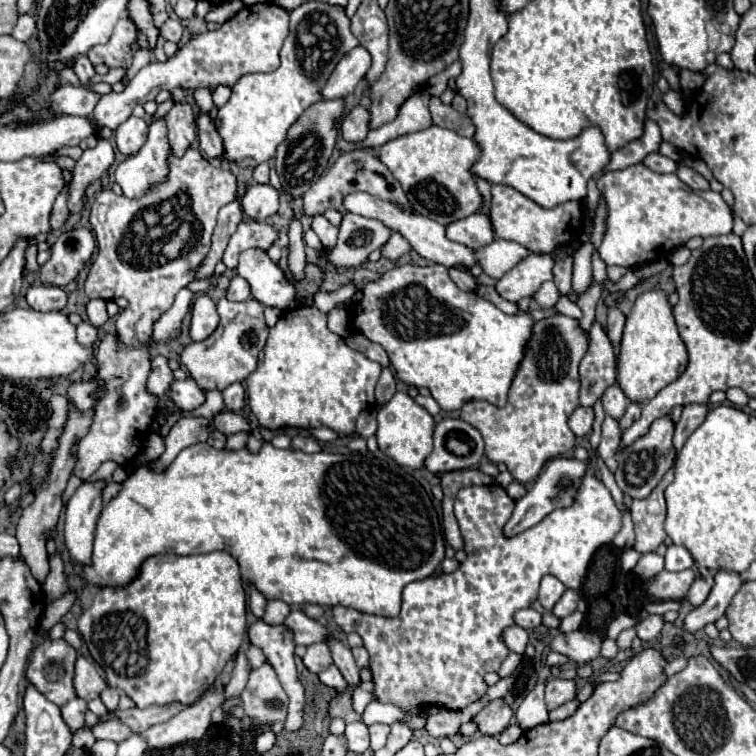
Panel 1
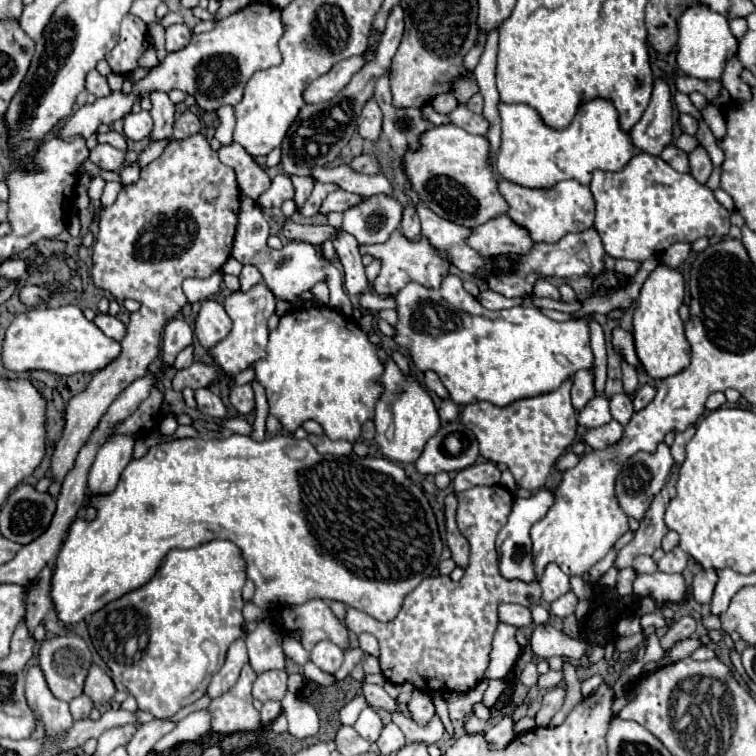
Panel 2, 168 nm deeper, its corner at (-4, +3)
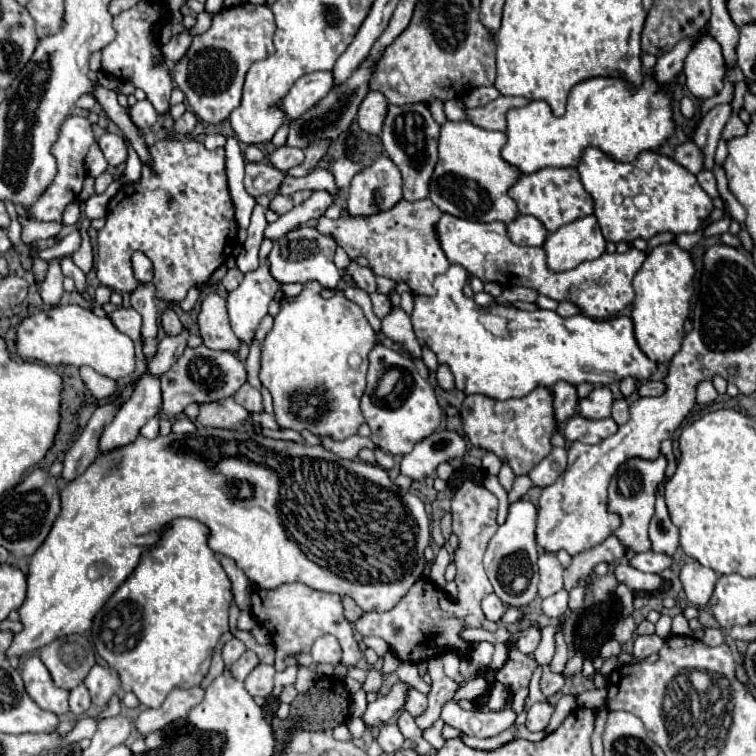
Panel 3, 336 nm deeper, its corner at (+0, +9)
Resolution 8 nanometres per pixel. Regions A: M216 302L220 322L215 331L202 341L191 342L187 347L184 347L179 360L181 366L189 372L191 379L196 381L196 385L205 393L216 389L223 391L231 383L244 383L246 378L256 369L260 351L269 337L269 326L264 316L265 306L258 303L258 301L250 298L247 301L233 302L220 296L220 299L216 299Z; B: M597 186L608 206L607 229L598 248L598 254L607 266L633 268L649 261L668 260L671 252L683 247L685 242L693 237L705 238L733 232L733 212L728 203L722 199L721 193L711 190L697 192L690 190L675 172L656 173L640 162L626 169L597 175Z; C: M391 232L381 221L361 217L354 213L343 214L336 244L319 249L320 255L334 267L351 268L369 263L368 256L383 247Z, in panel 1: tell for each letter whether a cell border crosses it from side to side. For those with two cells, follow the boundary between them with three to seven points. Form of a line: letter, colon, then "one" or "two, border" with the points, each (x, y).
A: one
B: one
C: one

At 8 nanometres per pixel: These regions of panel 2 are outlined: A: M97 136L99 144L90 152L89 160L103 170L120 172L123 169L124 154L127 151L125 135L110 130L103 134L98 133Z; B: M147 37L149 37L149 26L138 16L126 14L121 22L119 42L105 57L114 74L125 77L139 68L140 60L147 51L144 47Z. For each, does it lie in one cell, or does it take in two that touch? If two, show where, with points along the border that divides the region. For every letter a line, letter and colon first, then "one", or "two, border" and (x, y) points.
A: two, border (99, 143), (109, 143), (124, 152)
B: one

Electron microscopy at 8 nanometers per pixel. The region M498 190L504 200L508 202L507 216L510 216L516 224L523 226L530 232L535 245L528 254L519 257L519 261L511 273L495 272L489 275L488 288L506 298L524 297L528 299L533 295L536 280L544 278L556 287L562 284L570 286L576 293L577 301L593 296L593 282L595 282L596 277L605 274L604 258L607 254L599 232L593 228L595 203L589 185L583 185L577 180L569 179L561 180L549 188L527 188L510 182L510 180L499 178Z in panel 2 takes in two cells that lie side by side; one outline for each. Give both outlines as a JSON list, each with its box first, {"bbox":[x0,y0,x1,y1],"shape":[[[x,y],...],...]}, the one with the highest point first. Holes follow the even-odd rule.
[{"bbox":[498,178,595,243],"shape":[[[499,178],[498,190],[508,202],[510,216],[516,224],[530,232],[534,243],[553,243],[561,240],[565,234],[580,233],[593,228],[595,203],[589,185],[577,180],[561,180],[549,188],[527,188]]]},{"bbox":[487,228,606,301],"shape":[[[590,228],[580,233],[565,234],[561,240],[553,243],[535,243],[530,252],[520,256],[518,263],[511,273],[493,273],[487,279],[488,288],[506,298],[524,297],[533,295],[534,283],[539,278],[559,287],[562,284],[570,286],[576,293],[577,301],[593,296],[593,282],[596,277],[605,274],[604,258],[606,251],[599,232]]]}]

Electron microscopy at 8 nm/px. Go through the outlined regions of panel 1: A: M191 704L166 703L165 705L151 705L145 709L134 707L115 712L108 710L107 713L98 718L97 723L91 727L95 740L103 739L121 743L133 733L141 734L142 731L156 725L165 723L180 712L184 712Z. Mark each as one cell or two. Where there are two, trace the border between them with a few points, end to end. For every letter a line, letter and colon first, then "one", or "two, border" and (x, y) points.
A: two, border (115, 712), (123, 722), (133, 732)

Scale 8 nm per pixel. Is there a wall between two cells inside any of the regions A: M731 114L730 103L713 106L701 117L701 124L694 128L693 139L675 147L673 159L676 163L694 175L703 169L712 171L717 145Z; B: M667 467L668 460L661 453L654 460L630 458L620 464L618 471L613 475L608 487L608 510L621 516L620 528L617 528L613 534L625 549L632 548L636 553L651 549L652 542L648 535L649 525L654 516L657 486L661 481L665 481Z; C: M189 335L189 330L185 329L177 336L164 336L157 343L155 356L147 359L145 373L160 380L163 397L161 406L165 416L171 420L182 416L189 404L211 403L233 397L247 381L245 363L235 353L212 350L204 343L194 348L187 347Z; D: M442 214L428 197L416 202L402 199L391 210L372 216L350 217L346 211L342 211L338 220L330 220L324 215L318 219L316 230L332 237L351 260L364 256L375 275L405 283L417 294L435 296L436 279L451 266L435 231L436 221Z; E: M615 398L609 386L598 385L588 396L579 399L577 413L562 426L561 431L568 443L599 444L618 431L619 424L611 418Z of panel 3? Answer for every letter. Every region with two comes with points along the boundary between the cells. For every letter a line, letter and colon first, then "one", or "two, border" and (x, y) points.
A: two, border (693, 140), (702, 156), (703, 168)
B: one
C: two, border (187, 347), (173, 363), (158, 378)
D: one
E: two, border (577, 413), (588, 419), (610, 417)

